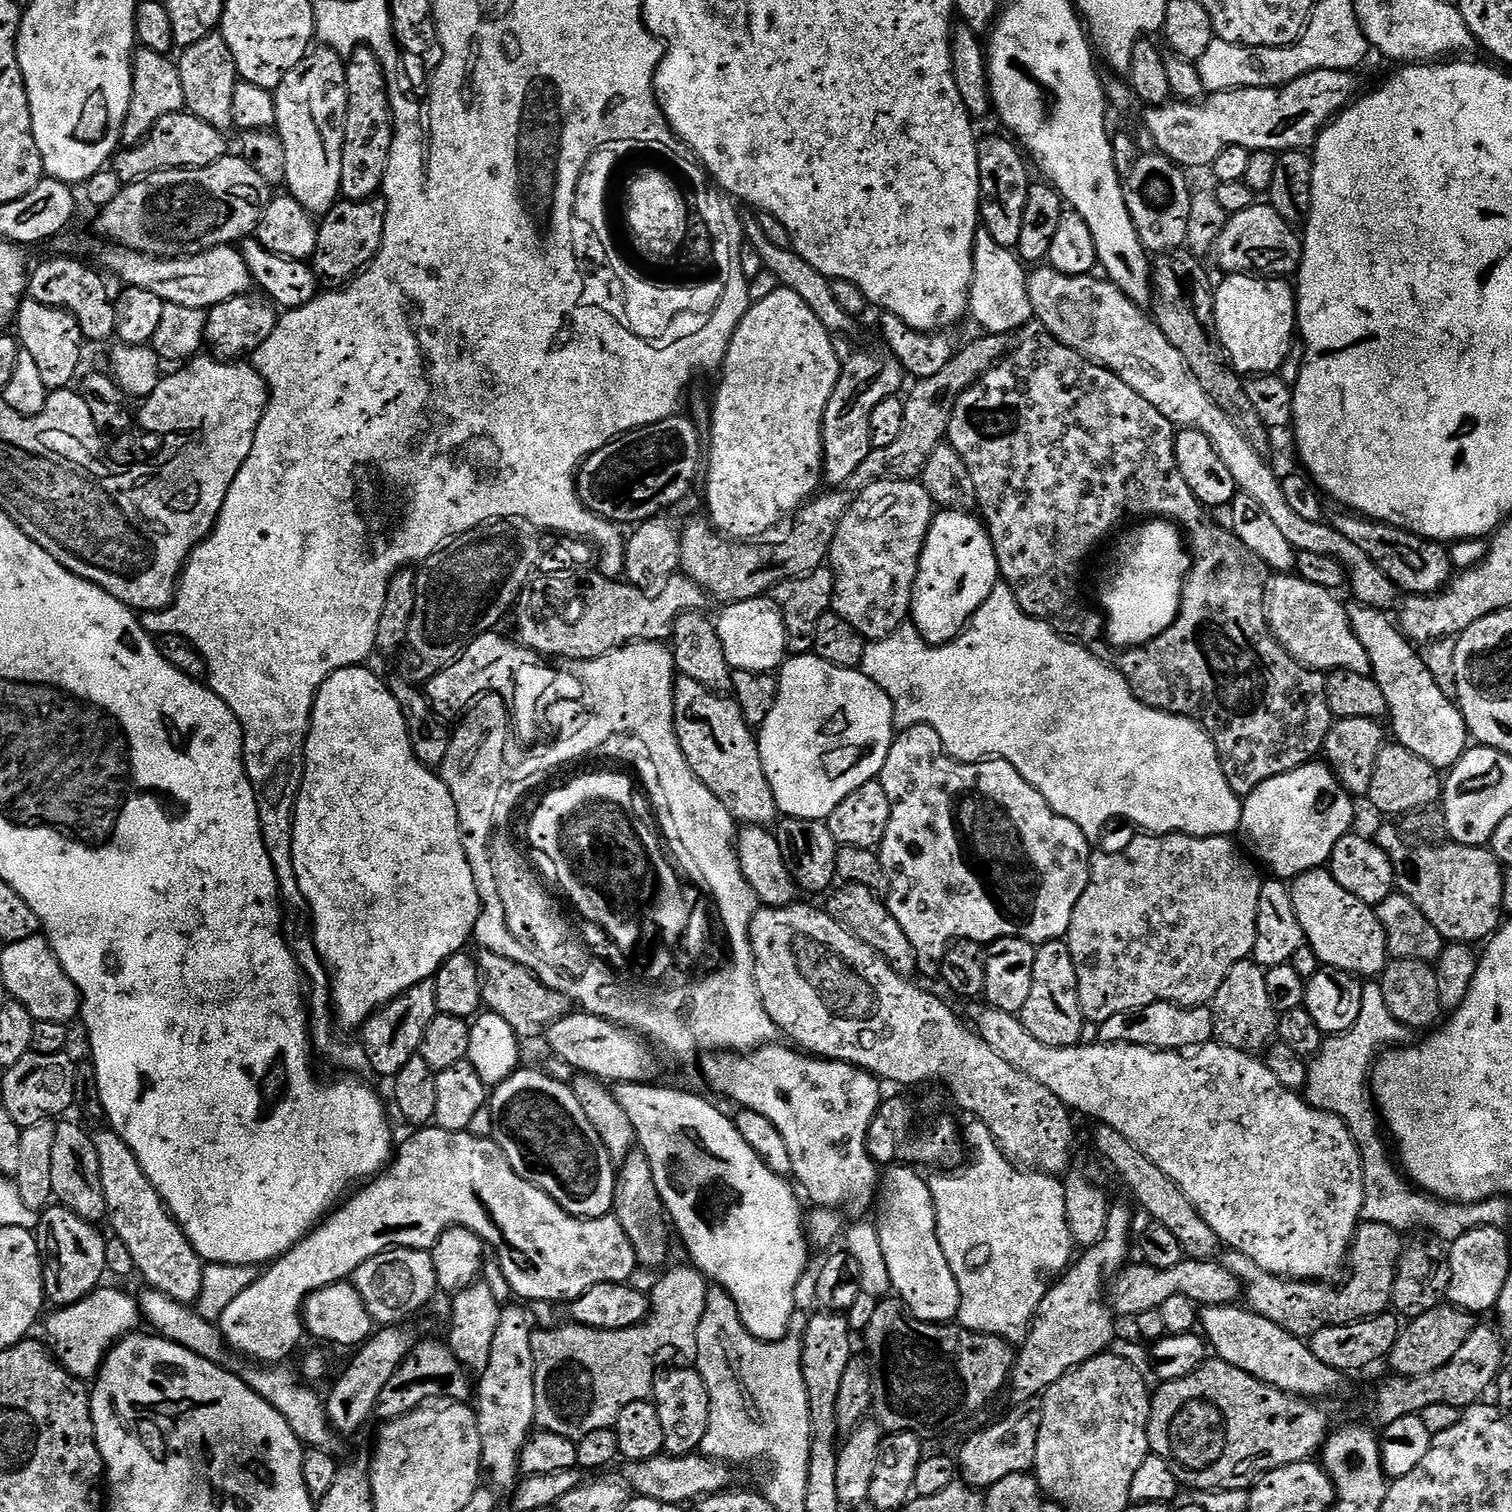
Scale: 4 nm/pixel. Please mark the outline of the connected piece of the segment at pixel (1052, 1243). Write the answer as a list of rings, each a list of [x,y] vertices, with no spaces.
[[[972,1122],[968,1129],[963,1129],[962,1136],[970,1149],[970,1159],[956,1170],[961,1172],[930,1180],[936,1207],[936,1237],[942,1242],[942,1254],[946,1254],[946,1262],[958,1282],[960,1309],[956,1320],[962,1328],[1001,1336],[1016,1346],[1028,1337],[1028,1329],[1050,1285],[1074,1260],[1072,1235],[1066,1222],[1064,1186],[1057,1177],[1021,1170],[1013,1164],[996,1147],[988,1127],[982,1123]]]

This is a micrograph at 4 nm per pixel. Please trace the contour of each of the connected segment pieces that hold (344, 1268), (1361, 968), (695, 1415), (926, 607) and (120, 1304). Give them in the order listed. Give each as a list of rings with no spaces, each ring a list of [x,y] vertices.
[[[425,1126],[413,1131],[411,1134],[413,1136],[401,1148],[399,1145],[395,1149],[394,1159],[385,1167],[383,1172],[373,1176],[368,1183],[365,1183],[359,1189],[361,1192],[356,1197],[353,1195],[351,1198],[345,1199],[331,1215],[321,1220],[287,1254],[279,1256],[277,1260],[273,1260],[271,1264],[267,1265],[257,1275],[255,1282],[250,1286],[246,1286],[246,1290],[242,1290],[242,1294],[238,1294],[238,1298],[234,1298],[234,1302],[230,1302],[230,1306],[226,1306],[226,1310],[219,1318],[218,1327],[220,1333],[224,1335],[225,1344],[237,1357],[245,1356],[248,1362],[255,1362],[260,1366],[283,1365],[287,1361],[284,1359],[299,1346],[300,1339],[305,1339],[306,1329],[302,1315],[304,1299],[310,1294],[314,1294],[314,1290],[322,1290],[331,1284],[347,1281],[358,1270],[358,1266],[362,1266],[362,1262],[366,1262],[370,1257],[382,1254],[390,1248],[413,1248],[423,1252],[429,1251],[438,1242],[441,1234],[448,1228],[457,1227],[470,1230],[474,1234],[478,1234],[491,1251],[493,1248],[496,1251],[494,1259],[497,1264],[502,1266],[502,1274],[506,1278],[508,1285],[512,1287],[513,1297],[519,1298],[521,1296],[522,1299],[528,1300],[527,1302],[557,1302],[556,1300],[571,1302],[577,1300],[582,1294],[586,1294],[586,1290],[590,1290],[599,1284],[627,1284],[630,1274],[633,1274],[638,1267],[634,1246],[630,1246],[630,1238],[626,1238],[626,1230],[622,1230],[622,1226],[616,1220],[615,1215],[609,1214],[593,1220],[584,1220],[580,1216],[570,1215],[566,1210],[562,1210],[562,1206],[558,1206],[558,1202],[554,1202],[554,1198],[550,1198],[542,1190],[538,1190],[538,1186],[530,1186],[530,1182],[518,1178],[518,1174],[514,1174],[510,1162],[506,1162],[506,1154],[502,1154],[502,1150],[495,1140],[472,1137],[468,1131],[447,1132],[435,1126]]]
[[[1315,868],[1313,872],[1304,872],[1291,881],[1292,901],[1294,902],[1294,914],[1298,914],[1298,922],[1304,931],[1304,939],[1307,947],[1314,950],[1321,965],[1325,969],[1337,972],[1349,972],[1357,978],[1376,978],[1383,972],[1385,964],[1390,957],[1386,946],[1386,934],[1378,922],[1373,905],[1354,898],[1338,882],[1334,882],[1332,873],[1324,868]]]
[[[684,1367],[688,1368],[661,1371],[652,1383],[651,1399],[658,1410],[658,1418],[662,1421],[662,1442],[664,1452],[669,1456],[691,1456],[699,1453],[702,1438],[706,1438],[710,1418],[710,1398],[706,1382],[695,1367]]]
[[[937,511],[920,555],[911,623],[926,643],[948,644],[968,627],[968,621],[990,598],[999,580],[1000,567],[983,519],[972,512]]]
[[[101,1286],[86,1298],[67,1306],[60,1306],[48,1320],[46,1344],[62,1367],[76,1379],[88,1382],[99,1373],[104,1360],[118,1341],[137,1331],[136,1320],[141,1319],[137,1301],[116,1288]]]

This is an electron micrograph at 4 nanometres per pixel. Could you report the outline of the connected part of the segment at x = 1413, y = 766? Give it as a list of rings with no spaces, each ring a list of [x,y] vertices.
[[[1397,742],[1385,743],[1383,750],[1378,754],[1376,765],[1374,766],[1374,778],[1370,782],[1370,790],[1366,797],[1367,803],[1370,802],[1380,812],[1385,812],[1385,817],[1399,818],[1407,814],[1407,812],[1419,812],[1428,810],[1433,807],[1432,804],[1441,799],[1442,796],[1442,772],[1441,769],[1434,767],[1430,762],[1420,758],[1418,754],[1414,754],[1410,749],[1406,749]]]

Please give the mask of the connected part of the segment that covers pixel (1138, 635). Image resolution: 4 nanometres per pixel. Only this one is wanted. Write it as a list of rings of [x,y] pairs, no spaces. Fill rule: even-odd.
[[[1152,518],[1141,524],[1144,525],[1134,529],[1121,542],[1120,553],[1116,556],[1116,569],[1112,572],[1112,581],[1100,592],[1099,607],[1106,617],[1106,640],[1111,647],[1113,644],[1116,650],[1139,648],[1140,645],[1151,642],[1156,636],[1161,636],[1170,627],[1180,612],[1180,589],[1184,587],[1184,577],[1188,575],[1190,567],[1189,549],[1185,541],[1184,544],[1180,541],[1181,529],[1175,523]]]

